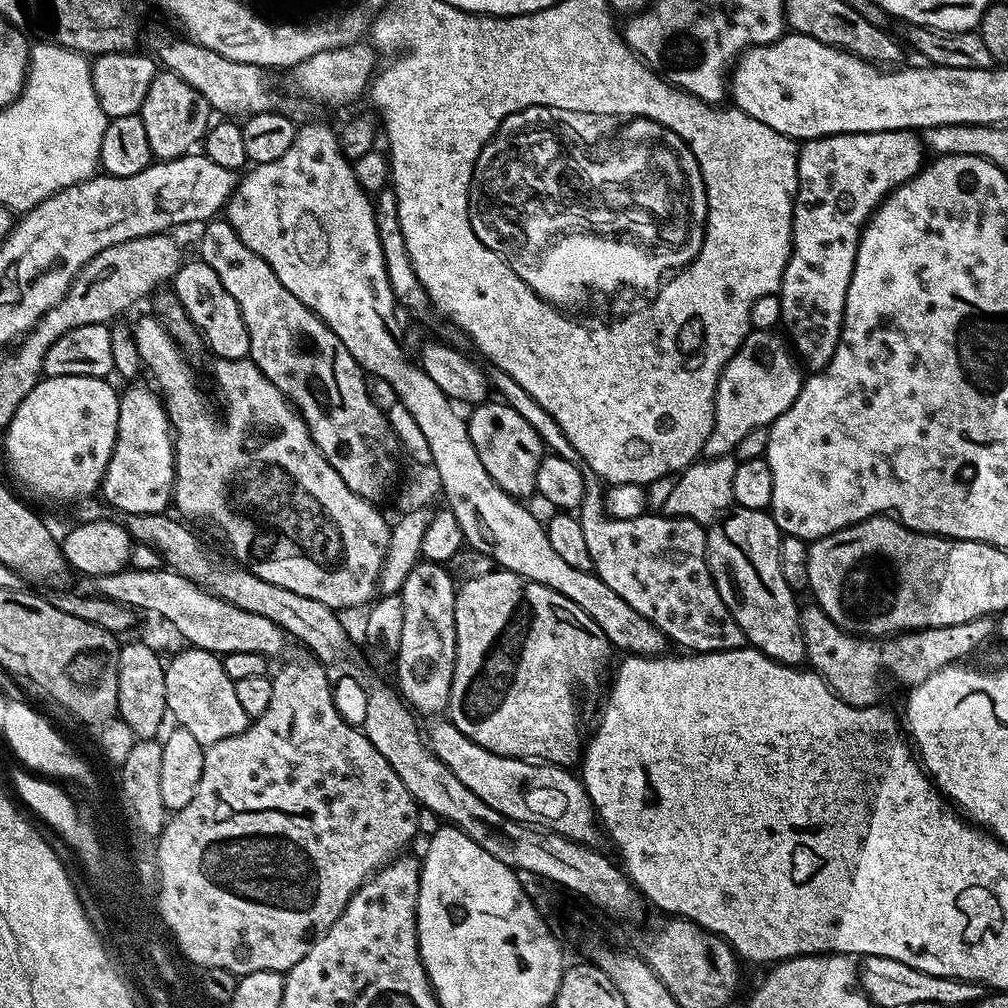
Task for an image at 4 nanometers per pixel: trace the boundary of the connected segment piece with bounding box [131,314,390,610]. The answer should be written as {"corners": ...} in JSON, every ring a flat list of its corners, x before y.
{"corners":[[149,314,133,323,131,329,143,371,152,375,151,383,158,389,172,423,176,479,172,481,171,503,181,512,179,515,188,522,205,520,213,524,236,555,235,563,262,578,262,582,274,582,282,590,294,590,302,598,314,598,314,602,337,610,367,605,377,595,382,579,388,555,389,521,384,521,373,501,354,494,338,478,338,470,326,462,296,407,252,359,217,359,216,388,224,399,224,420,219,420,207,398,196,389,196,376,184,357,185,349,176,343,164,323]]}

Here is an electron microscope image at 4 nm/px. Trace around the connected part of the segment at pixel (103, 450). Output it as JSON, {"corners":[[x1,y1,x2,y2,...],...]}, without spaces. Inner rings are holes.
{"corners":[[44,376,32,387,30,394,22,398,14,418,3,433,4,456,8,459,13,478,34,499,72,506,100,492,110,454,114,450,120,405,117,389,112,389,108,383,107,379,89,376]]}

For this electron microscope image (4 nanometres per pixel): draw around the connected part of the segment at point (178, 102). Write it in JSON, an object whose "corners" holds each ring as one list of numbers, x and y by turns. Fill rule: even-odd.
{"corners":[[167,70,157,71,146,93,146,102,142,102,138,114,142,118,142,126,146,126,146,138,150,141,150,150,157,161,189,155,195,149,192,147,195,144,197,147,203,141,214,116,206,98,202,98,202,94,194,90,190,82,184,82,178,78,178,74]]}

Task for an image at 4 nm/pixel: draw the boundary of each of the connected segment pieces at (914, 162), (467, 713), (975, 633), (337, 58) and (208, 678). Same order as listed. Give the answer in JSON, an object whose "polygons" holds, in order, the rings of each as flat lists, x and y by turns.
{"polygons":[[[915,131,907,132,851,132,850,134,834,134,833,136,823,136,817,140,806,140,799,145,796,153,798,162,798,190,796,198,792,201,792,253,786,262,786,270,780,279,780,324,788,331,787,339,798,357,799,363,803,365,809,373,822,372,826,365,834,358,834,350,838,350,840,341,844,335,844,307,846,306,846,290,850,286,850,278,854,274,854,262,858,254,860,245,860,233,864,231,864,225,871,218,873,212,879,208,892,191,898,186,902,186,910,178,919,174,920,169,926,163,925,145,921,137]],[[492,571,496,572,484,572,481,576,466,581,464,585,461,583,456,593,456,661,454,662,453,680,446,711,447,719,455,728,462,730,462,734,466,734,466,738,470,738,478,746,499,756,516,756,520,760,561,766,575,765,581,759,586,743,584,719,592,711,592,715,597,711,606,692,606,681,610,676,608,659,614,655,612,644,606,638,606,634,602,634,602,626,598,626,598,622,594,622,594,618,590,618,590,614,586,614,586,610,582,610,582,606,570,602,570,598,562,598,562,594,558,594,558,590,550,590,538,582,527,580,524,576,513,572]],[[808,602,800,610,800,629,811,671,818,673,842,702,855,708,870,708,881,703,880,695,888,680,915,686,926,682,930,674,938,674,938,670,967,661,964,659,971,652,983,649,983,644,996,636,996,620,983,616,958,622,958,626,919,628,887,638,861,638,835,624,815,602]],[[368,42,348,44,345,48,334,50,322,50,322,54,314,54,314,58,306,58,306,62,298,62,290,69,292,84,301,97,309,96,310,99,321,100,332,108,340,108,343,104,354,103,363,92,365,95,369,91,378,68,376,56,378,57,377,49]],[[188,646,185,649,172,661,169,659,164,670,166,702,171,719,176,719,179,727,190,730,190,734,205,746,242,734,242,730,248,728,250,718,238,702,238,694,234,690,236,681,226,674,223,659,217,653,201,648]]]}

